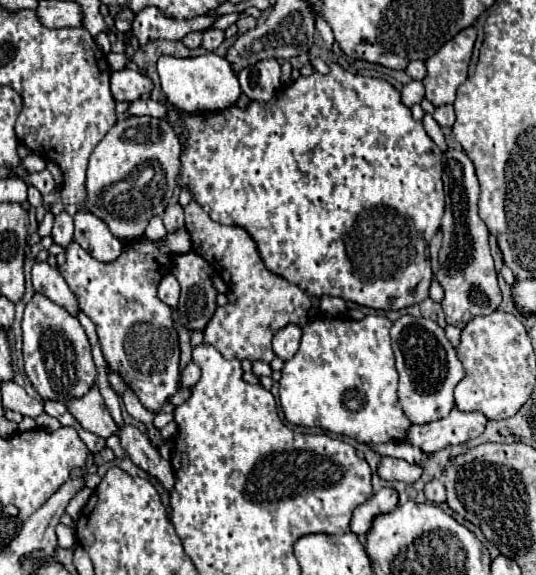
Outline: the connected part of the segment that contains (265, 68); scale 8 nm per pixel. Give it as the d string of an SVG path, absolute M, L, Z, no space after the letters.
M260 60L240 70L240 88L250 100L268 102L280 90L280 64L276 60Z

